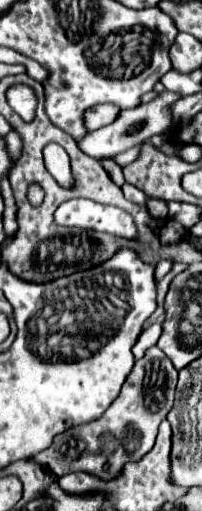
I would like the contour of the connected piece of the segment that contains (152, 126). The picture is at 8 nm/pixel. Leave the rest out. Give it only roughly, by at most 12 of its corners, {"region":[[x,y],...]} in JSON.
{"region":[[177,93],[121,111],[79,143],[90,157],[115,157],[163,135]]}

